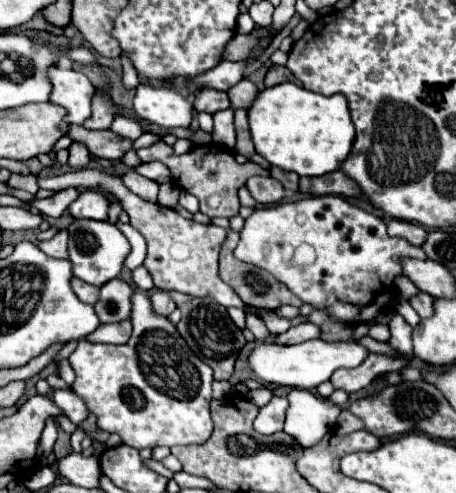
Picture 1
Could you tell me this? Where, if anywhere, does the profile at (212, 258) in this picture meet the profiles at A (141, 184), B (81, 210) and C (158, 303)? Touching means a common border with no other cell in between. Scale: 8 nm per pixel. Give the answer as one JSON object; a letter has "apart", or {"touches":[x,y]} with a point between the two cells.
{"A":{"touches":[136,193]},"B":{"touches":[97,189]},"C":{"touches":[162,290]}}

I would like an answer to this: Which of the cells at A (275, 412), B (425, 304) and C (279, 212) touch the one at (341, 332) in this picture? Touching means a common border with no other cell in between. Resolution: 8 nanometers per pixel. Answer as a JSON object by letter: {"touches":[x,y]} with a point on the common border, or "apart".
{"A":"apart","B":"apart","C":{"touches":[333,319]}}

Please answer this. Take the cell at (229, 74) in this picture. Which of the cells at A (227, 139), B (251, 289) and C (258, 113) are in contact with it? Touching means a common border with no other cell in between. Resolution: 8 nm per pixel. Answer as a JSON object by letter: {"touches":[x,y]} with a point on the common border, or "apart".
{"A":"apart","B":"apart","C":"apart"}

